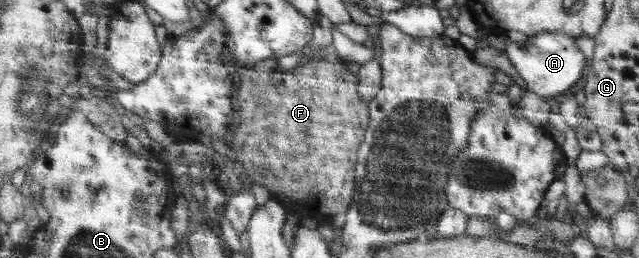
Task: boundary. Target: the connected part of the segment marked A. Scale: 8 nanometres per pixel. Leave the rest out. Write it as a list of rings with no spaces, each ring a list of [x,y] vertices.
[[[539,33],[528,37],[524,46],[507,40],[506,50],[512,66],[518,70],[526,88],[540,96],[556,96],[570,90],[586,66],[584,51],[577,46],[577,36],[563,33]]]

